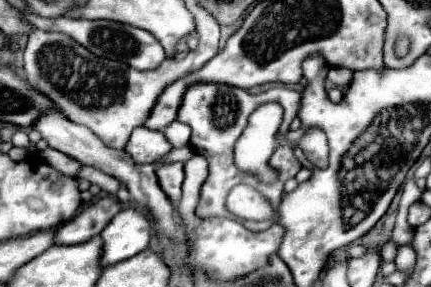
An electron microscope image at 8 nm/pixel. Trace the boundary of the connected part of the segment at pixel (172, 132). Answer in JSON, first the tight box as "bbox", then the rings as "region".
{"bbox":[164,121,190,147],"region":[[[172,121],[164,129],[164,135],[168,137],[168,141],[172,141],[174,147],[184,147],[184,145],[188,145],[188,139],[190,139],[190,127],[180,121]]]}

